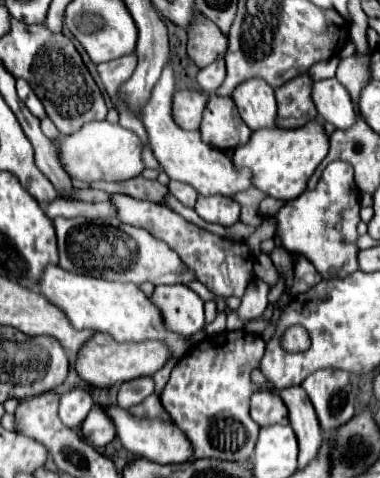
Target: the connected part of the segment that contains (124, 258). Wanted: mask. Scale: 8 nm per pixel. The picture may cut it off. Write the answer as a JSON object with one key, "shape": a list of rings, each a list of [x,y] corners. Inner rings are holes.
{"shape":[[[75,217],[53,219],[57,231],[57,245],[59,245],[59,265],[65,271],[93,275],[109,281],[127,281],[141,285],[151,281],[153,285],[163,283],[187,283],[195,279],[191,271],[185,271],[179,255],[173,253],[163,241],[149,235],[149,231],[131,227],[121,223],[117,217],[109,219],[87,219]]]}

